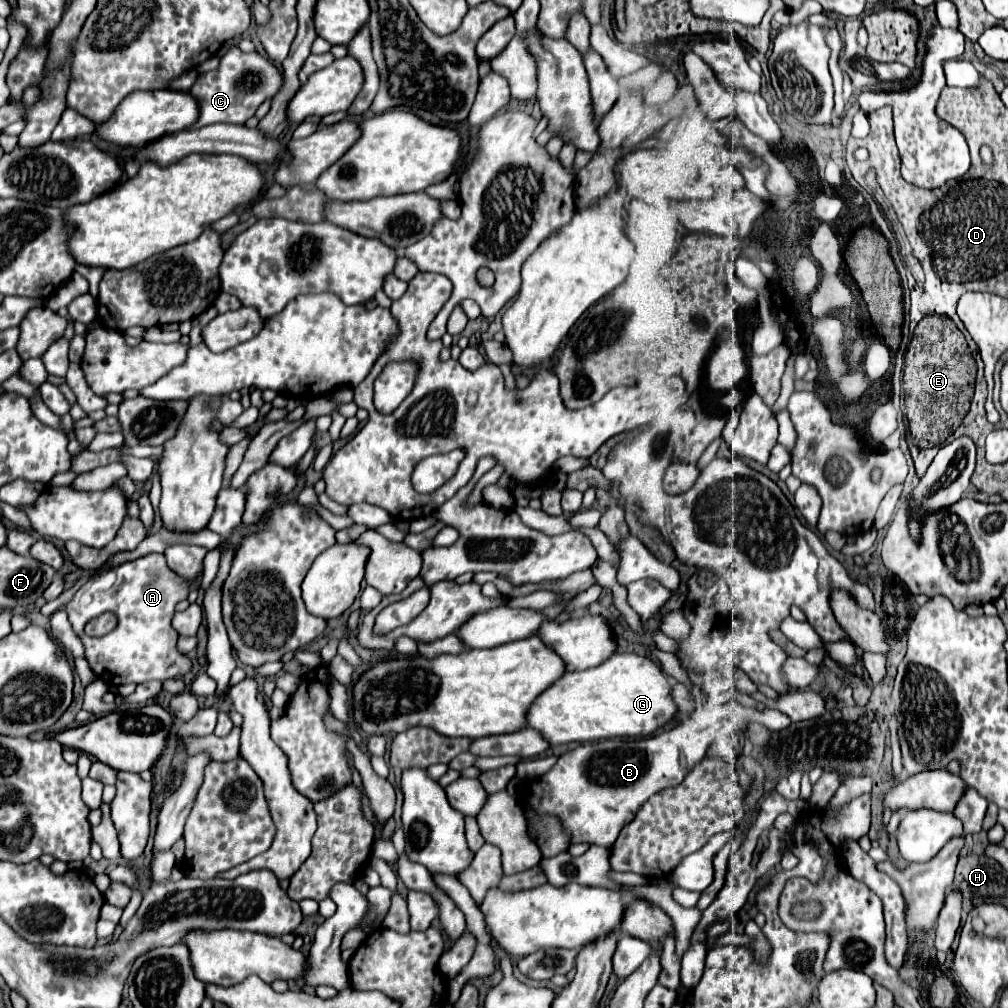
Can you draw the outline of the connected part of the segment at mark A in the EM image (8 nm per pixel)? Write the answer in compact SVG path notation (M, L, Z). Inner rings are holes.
M148 554L138 560L126 562L114 568L114 574L116 580L108 590L94 592L90 590L88 582L66 606L70 624L84 644L84 654L92 672L112 688L128 682L164 682L168 678L182 678L184 674L188 674L192 670L192 660L176 646L178 634L176 630L172 630L172 618L176 612L174 606L180 600L188 598L192 582L180 578L172 568L168 568L162 554ZM106 610L118 616L118 626L102 638L88 638L84 634L86 622Z

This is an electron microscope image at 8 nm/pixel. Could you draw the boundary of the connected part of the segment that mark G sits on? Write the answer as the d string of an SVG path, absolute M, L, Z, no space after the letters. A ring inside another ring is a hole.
M614 654L610 660L596 668L588 668L582 672L568 672L558 682L554 682L544 694L540 694L528 710L528 726L542 732L542 736L552 744L568 744L568 742L596 742L604 738L636 738L650 736L658 728L666 726L678 714L678 706L672 698L672 684L662 670L662 666L638 654Z

